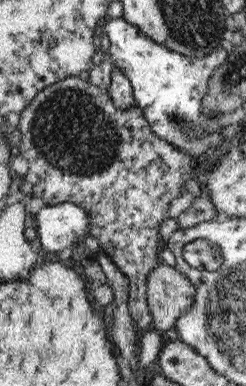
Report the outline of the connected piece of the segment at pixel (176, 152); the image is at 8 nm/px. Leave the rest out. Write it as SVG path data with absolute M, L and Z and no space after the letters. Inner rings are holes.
M69 76L61 81L57 81L37 92L37 95L33 96L29 105L20 111L19 123L17 129L20 131L20 142L18 146L19 156L27 160L27 172L24 177L27 177L27 183L32 183L33 197L40 197L47 206L52 206L58 203L71 202L76 206L83 208L89 218L88 223L88 235L92 235L99 244L99 254L102 260L111 260L127 278L128 281L128 298L127 309L129 317L132 319L132 323L135 329L140 333L151 326L152 317L147 307L146 298L146 277L150 271L153 271L158 266L158 252L161 246L162 240L157 234L158 225L168 218L167 207L169 203L181 195L185 190L185 179L191 175L191 163L190 156L185 152L173 147L170 143L167 143L163 139L159 139L150 129L146 119L143 117L142 111L135 105L129 106L124 110L117 109L111 101L110 95L107 89L101 89L96 85L93 85L87 80L81 80L78 76Z

